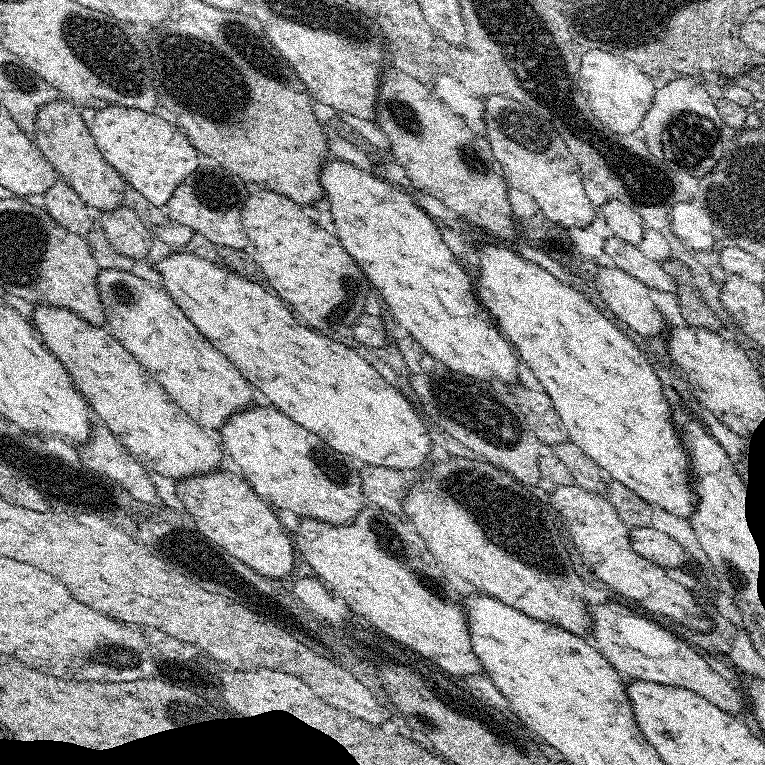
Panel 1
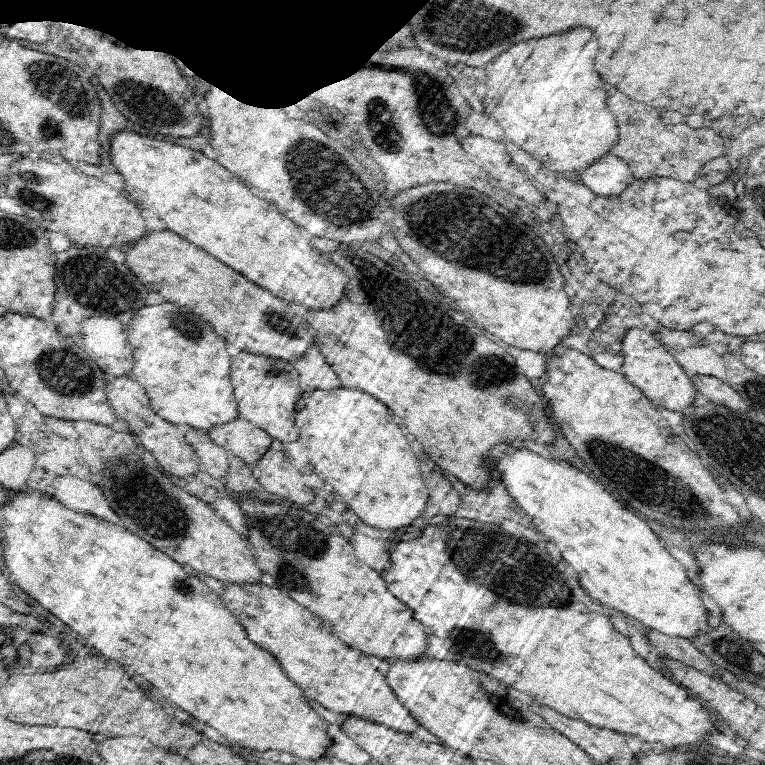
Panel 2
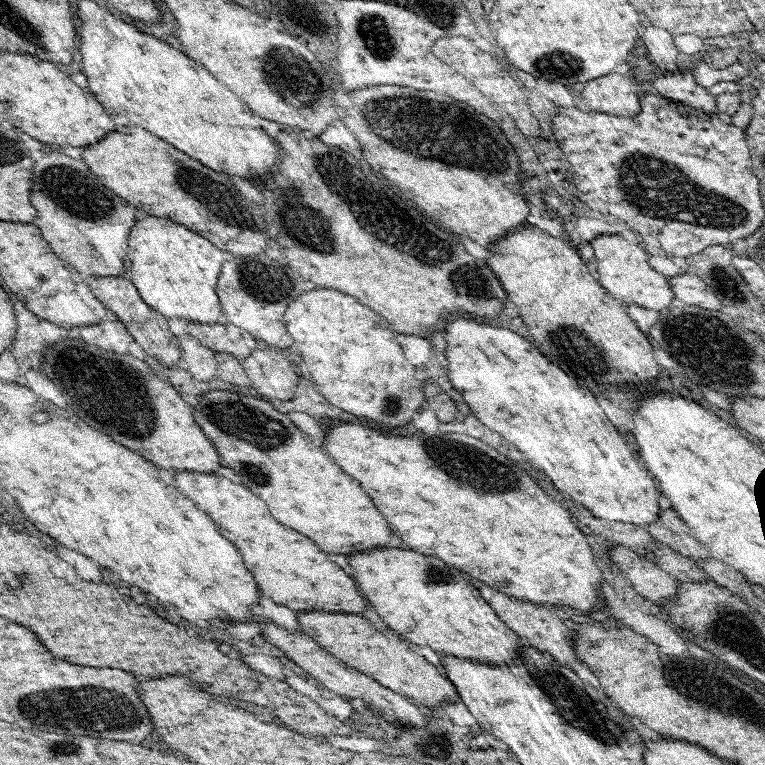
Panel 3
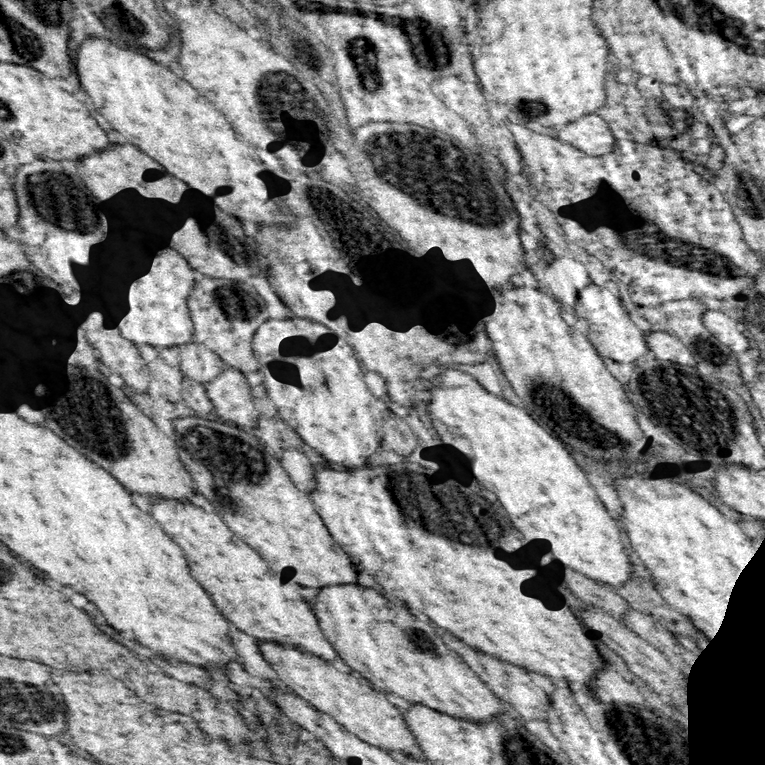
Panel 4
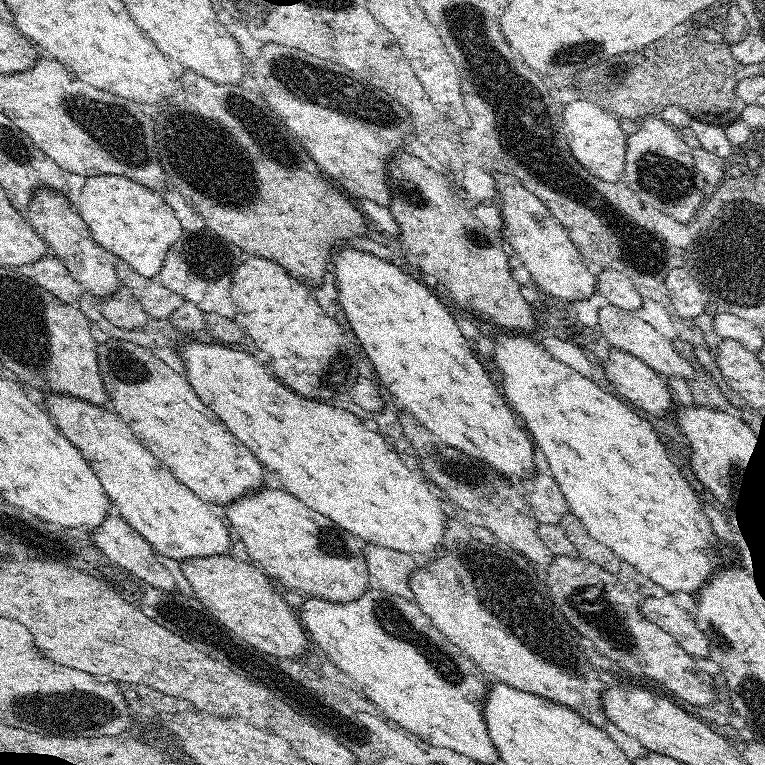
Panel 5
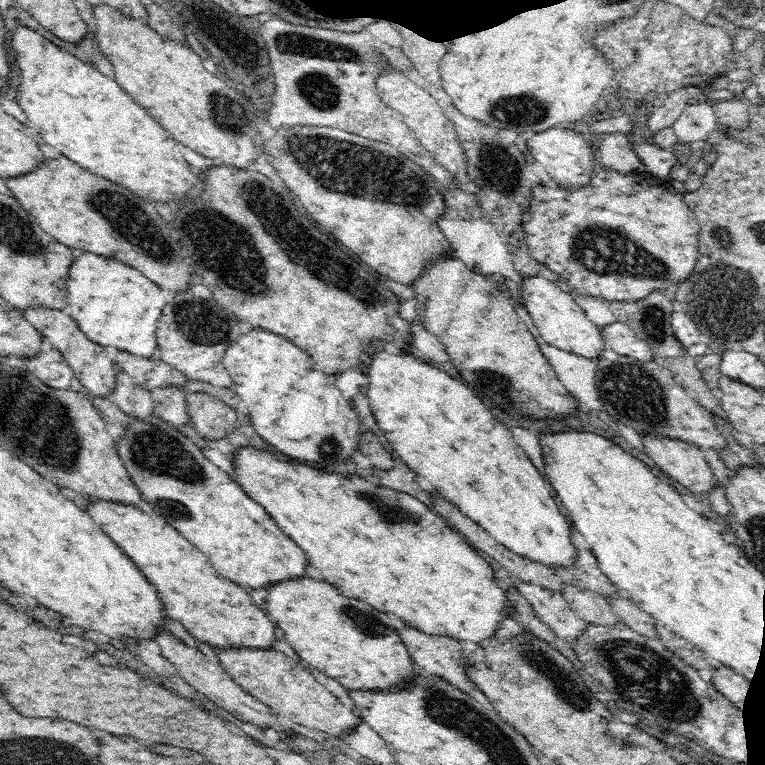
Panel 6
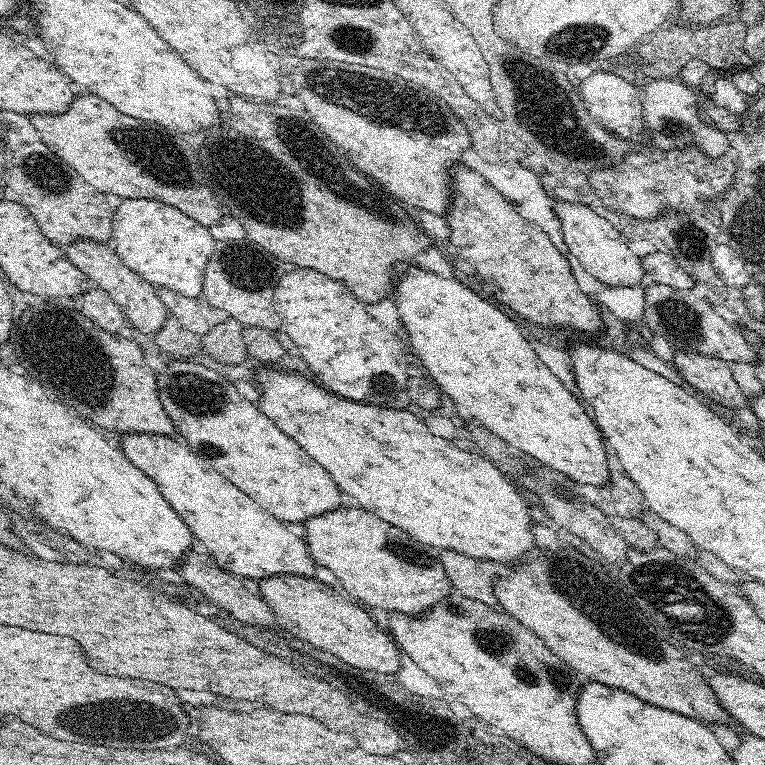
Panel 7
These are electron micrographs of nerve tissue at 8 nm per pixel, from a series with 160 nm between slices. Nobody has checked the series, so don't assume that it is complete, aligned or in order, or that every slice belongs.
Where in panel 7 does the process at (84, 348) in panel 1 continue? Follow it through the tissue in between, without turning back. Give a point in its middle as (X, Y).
(248, 542)

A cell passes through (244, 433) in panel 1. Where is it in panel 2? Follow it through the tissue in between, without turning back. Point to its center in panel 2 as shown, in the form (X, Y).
(473, 714)

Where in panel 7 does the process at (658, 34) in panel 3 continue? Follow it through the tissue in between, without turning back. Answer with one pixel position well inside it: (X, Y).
(672, 111)

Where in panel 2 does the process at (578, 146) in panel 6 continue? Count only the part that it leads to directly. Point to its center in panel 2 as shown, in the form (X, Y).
(610, 176)

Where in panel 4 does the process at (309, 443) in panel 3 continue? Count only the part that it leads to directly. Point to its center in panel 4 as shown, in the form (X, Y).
(261, 503)

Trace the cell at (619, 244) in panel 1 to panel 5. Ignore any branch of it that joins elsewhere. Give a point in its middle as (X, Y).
(626, 332)

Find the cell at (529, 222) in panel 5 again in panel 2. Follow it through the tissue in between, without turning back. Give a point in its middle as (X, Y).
(652, 368)

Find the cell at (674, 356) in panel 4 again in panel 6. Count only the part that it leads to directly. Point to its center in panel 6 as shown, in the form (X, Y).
(620, 338)

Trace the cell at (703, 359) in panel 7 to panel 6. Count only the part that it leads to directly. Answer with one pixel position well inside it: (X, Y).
(683, 462)

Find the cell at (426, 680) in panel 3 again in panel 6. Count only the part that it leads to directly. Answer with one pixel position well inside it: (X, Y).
(281, 683)

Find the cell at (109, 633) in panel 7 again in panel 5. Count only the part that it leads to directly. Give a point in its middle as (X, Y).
(77, 620)

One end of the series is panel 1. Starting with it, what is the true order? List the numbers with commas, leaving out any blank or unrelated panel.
1, 5, 7, 6, 3, 4, 2

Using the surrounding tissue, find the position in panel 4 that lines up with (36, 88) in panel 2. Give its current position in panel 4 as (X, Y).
(26, 10)

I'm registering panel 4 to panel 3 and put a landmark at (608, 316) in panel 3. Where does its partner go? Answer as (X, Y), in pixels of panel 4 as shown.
(568, 353)

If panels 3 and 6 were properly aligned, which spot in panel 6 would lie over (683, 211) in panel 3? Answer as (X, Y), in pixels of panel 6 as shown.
(631, 272)

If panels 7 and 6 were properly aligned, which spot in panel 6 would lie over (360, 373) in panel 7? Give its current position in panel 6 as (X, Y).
(303, 425)

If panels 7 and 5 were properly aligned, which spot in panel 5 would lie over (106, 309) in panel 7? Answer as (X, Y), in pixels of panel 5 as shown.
(70, 293)

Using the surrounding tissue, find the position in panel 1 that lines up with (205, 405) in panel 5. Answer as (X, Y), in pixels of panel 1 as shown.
(221, 346)

